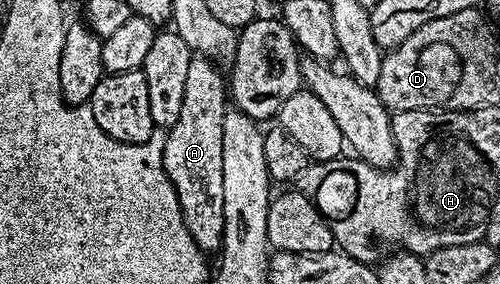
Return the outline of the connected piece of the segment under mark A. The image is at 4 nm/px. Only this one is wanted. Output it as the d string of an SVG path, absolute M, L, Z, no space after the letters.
M193 57L185 77L185 101L181 101L181 117L167 131L163 164L179 197L181 211L193 241L205 253L218 252L223 246L223 190L221 189L221 137L225 133L225 117L229 110L229 83L212 60Z

